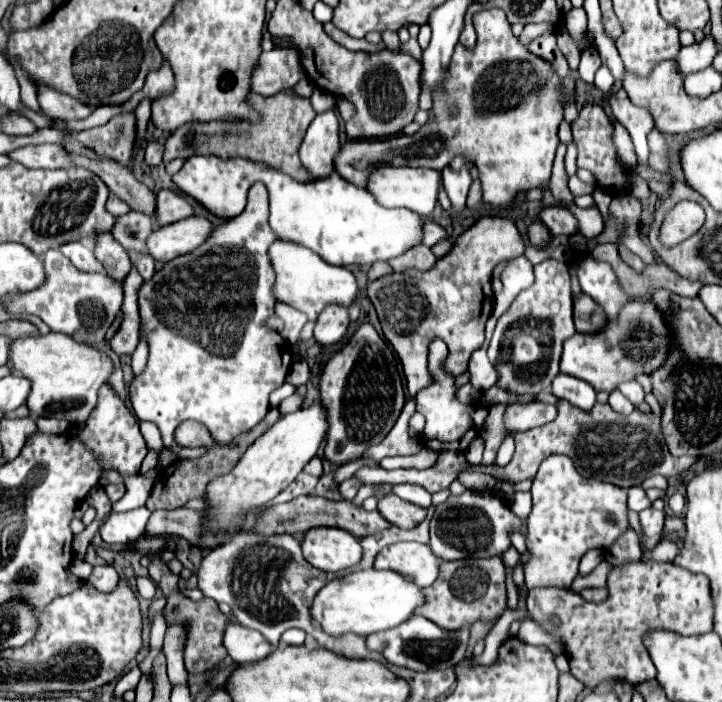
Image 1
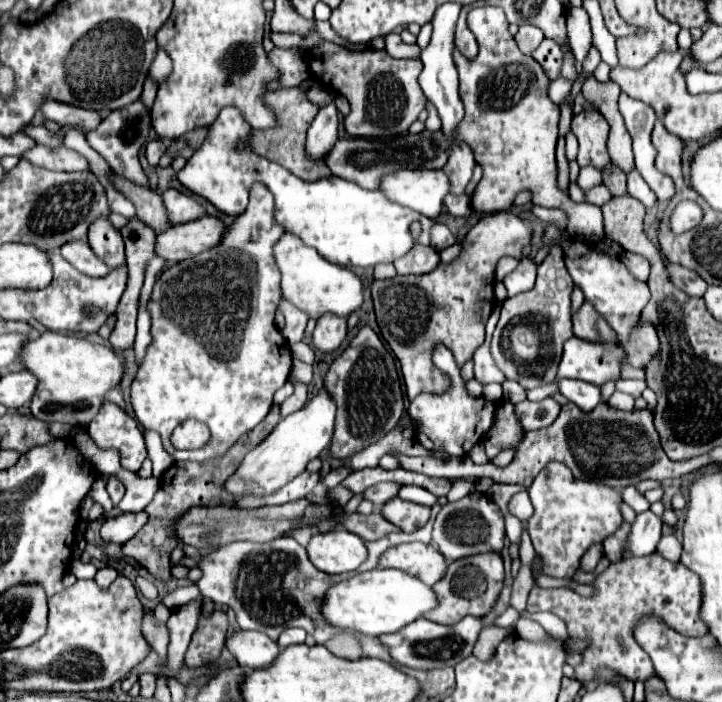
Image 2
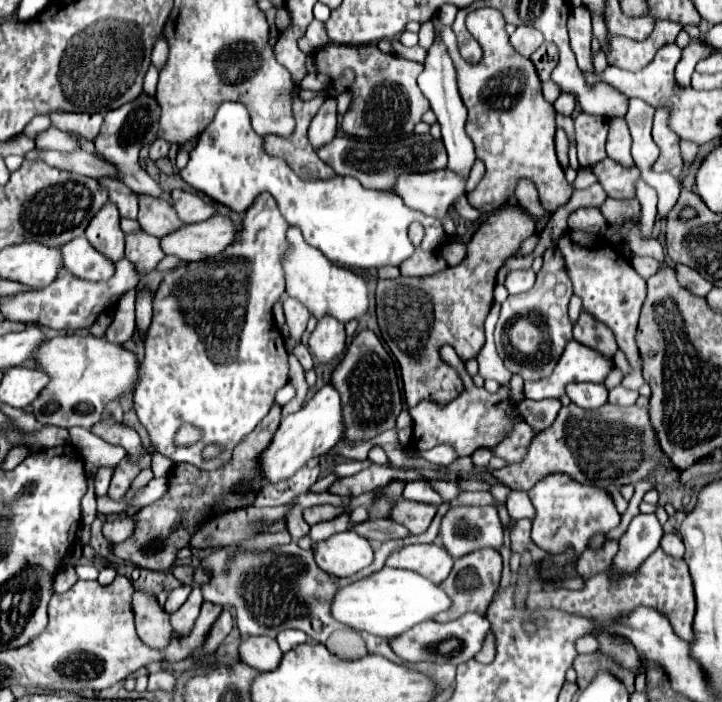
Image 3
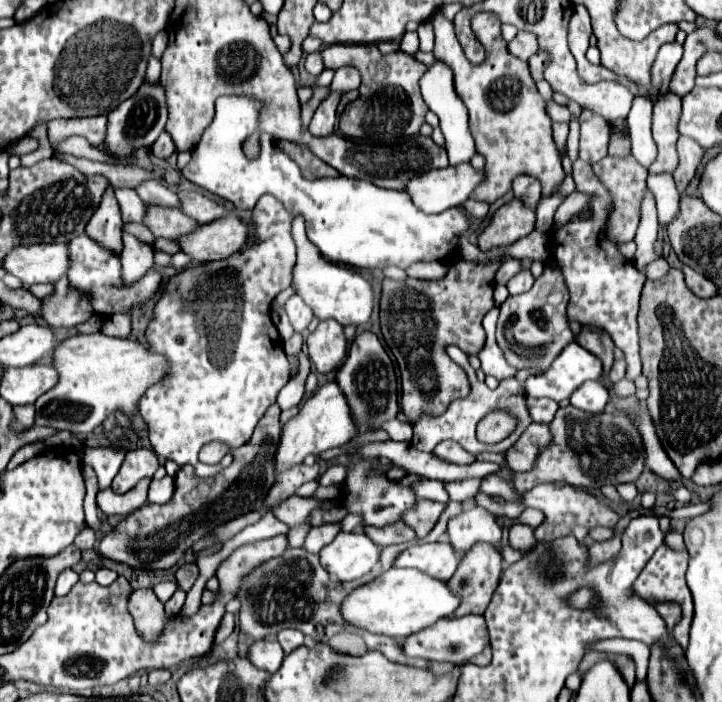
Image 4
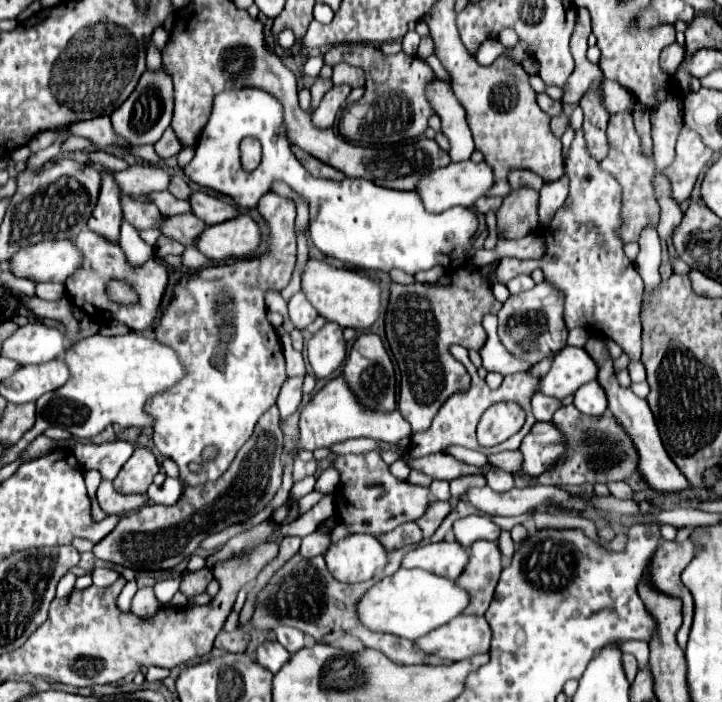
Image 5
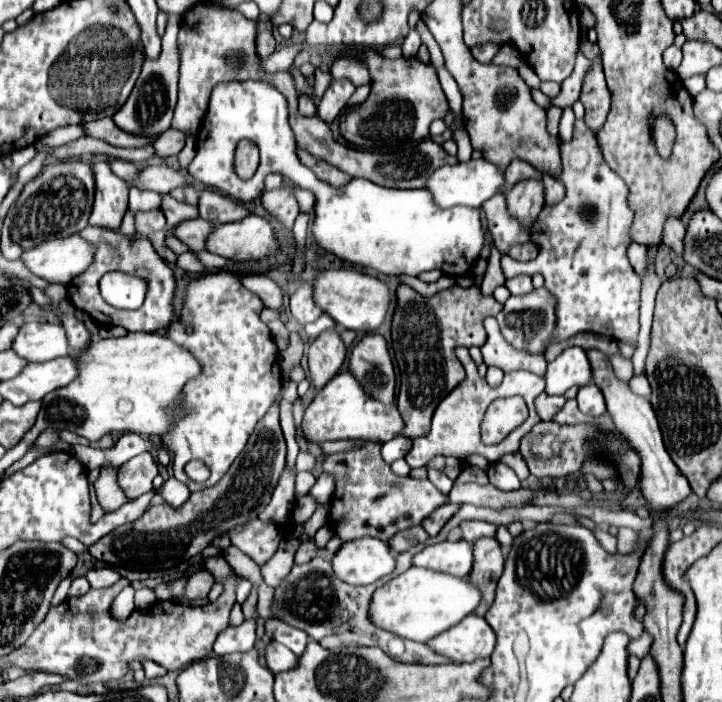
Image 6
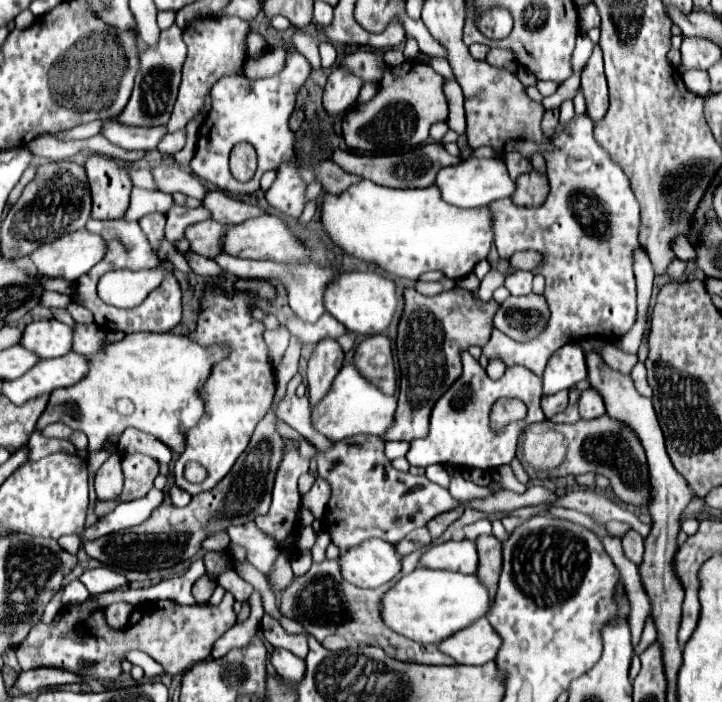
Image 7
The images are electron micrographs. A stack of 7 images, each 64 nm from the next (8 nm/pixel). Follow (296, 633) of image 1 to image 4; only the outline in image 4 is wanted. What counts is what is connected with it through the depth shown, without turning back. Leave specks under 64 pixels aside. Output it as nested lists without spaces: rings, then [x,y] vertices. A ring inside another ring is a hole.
[[[280,630],[278,632],[278,642],[280,642],[282,650],[286,654],[290,654],[292,650],[296,650],[304,644],[304,634],[300,630]]]

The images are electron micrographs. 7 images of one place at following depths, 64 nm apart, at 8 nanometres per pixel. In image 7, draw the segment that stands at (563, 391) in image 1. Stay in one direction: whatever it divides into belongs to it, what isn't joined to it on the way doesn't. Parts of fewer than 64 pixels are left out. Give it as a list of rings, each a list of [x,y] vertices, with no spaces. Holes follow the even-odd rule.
[[[596,390],[582,392],[580,402],[578,402],[578,410],[580,410],[582,420],[592,420],[592,418],[602,416],[606,412],[604,410],[604,402],[602,402],[602,396]]]

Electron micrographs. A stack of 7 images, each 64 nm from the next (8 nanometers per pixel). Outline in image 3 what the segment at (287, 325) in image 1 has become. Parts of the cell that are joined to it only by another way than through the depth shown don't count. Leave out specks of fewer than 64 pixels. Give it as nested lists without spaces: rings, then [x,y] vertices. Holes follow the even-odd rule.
[[[289,297],[284,300],[284,314],[286,314],[286,324],[290,328],[290,338],[300,340],[310,318],[308,308],[304,308],[298,300]]]

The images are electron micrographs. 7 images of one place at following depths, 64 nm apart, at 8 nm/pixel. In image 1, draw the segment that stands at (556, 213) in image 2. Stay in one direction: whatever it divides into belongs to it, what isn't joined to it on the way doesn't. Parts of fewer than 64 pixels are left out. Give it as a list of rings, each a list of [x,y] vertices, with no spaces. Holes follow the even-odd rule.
[[[560,206],[560,210],[542,208],[538,216],[552,234],[574,234],[576,232],[576,218],[562,206]]]

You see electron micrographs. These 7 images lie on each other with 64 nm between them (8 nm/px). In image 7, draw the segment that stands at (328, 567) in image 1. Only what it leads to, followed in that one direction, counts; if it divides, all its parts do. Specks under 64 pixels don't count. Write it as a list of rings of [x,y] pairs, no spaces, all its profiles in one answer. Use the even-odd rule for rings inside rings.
[[[366,540],[360,548],[352,548],[340,556],[340,568],[344,580],[350,580],[358,588],[378,588],[402,570],[402,562],[396,554],[396,548],[384,540]]]

